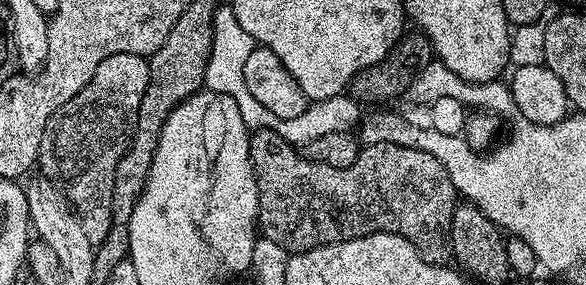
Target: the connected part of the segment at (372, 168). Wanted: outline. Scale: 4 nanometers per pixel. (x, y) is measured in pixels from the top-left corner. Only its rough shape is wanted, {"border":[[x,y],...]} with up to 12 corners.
{"border":[[251,132],[258,231],[290,254],[384,232],[449,256],[457,193],[425,150],[348,168]]}

